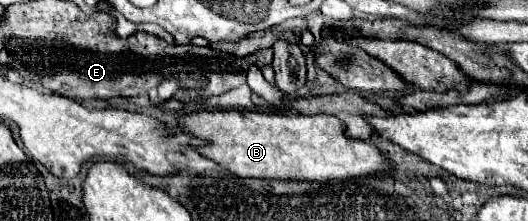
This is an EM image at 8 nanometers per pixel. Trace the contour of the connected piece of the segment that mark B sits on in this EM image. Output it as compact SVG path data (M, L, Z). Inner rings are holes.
M199 109L185 113L183 123L171 131L189 133L205 141L205 145L197 147L197 151L237 177L293 177L305 181L329 181L341 177L359 177L361 173L375 173L381 169L381 165L385 165L385 157L377 153L375 145L345 137L341 121L327 113L299 115Z

